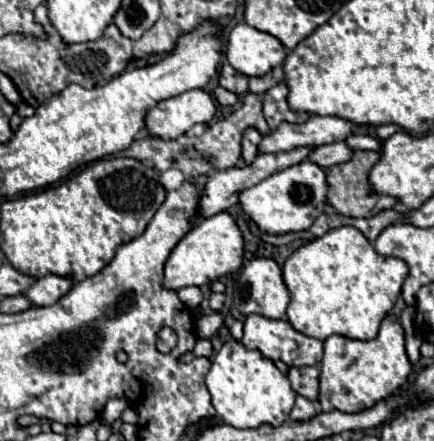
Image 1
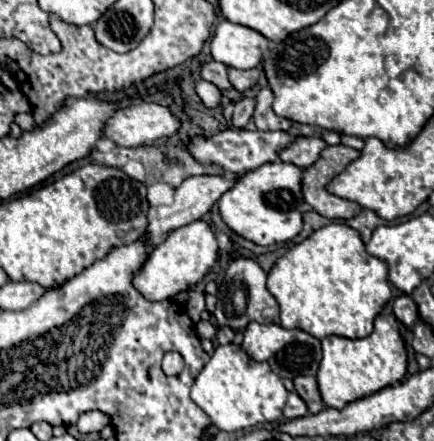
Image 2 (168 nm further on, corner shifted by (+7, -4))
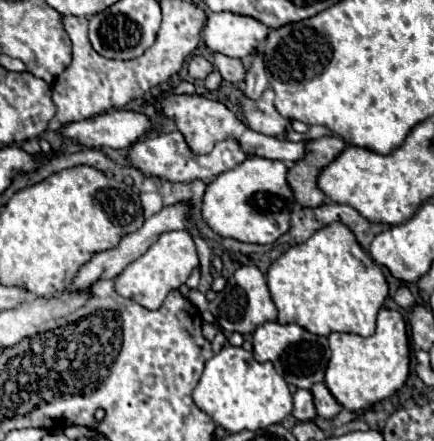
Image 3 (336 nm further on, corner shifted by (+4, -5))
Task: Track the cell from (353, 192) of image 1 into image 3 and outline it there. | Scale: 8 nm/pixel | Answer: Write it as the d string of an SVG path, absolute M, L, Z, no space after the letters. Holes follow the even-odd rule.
M325 135L305 143L307 155L289 167L287 183L301 207L317 207L323 203L323 193L317 187L317 175L345 149L345 141L341 137Z

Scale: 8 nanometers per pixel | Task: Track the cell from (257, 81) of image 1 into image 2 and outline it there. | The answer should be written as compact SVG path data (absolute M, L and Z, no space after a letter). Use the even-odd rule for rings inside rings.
M230 68L230 70L228 70L228 76L230 76L232 86L234 86L238 92L246 92L246 90L250 90L252 86L258 84L260 70L236 70L236 68Z

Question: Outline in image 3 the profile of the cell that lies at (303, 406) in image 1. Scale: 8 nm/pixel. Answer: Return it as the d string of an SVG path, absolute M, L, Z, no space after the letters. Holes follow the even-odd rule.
M297 389L293 395L293 415L299 421L311 421L315 419L315 405L313 405L313 395L309 389Z

